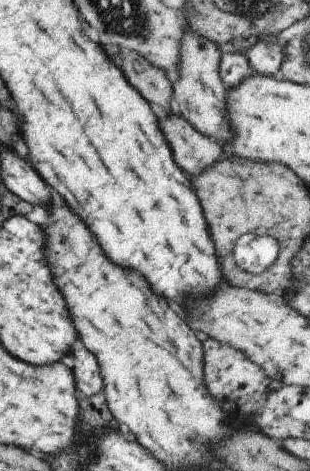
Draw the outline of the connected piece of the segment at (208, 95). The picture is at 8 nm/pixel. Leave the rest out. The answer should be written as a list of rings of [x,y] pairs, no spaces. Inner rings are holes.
[[[190,29],[183,31],[179,45],[179,64],[170,80],[172,104],[197,132],[218,143],[228,141],[231,130],[225,118],[225,87],[219,74],[219,51],[212,40],[200,37]]]

